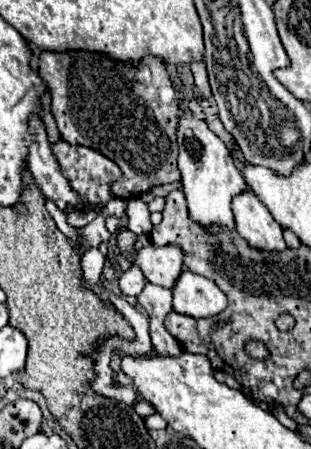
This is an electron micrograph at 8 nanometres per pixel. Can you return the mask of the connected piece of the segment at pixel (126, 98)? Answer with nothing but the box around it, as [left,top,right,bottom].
[38,51,182,197]

